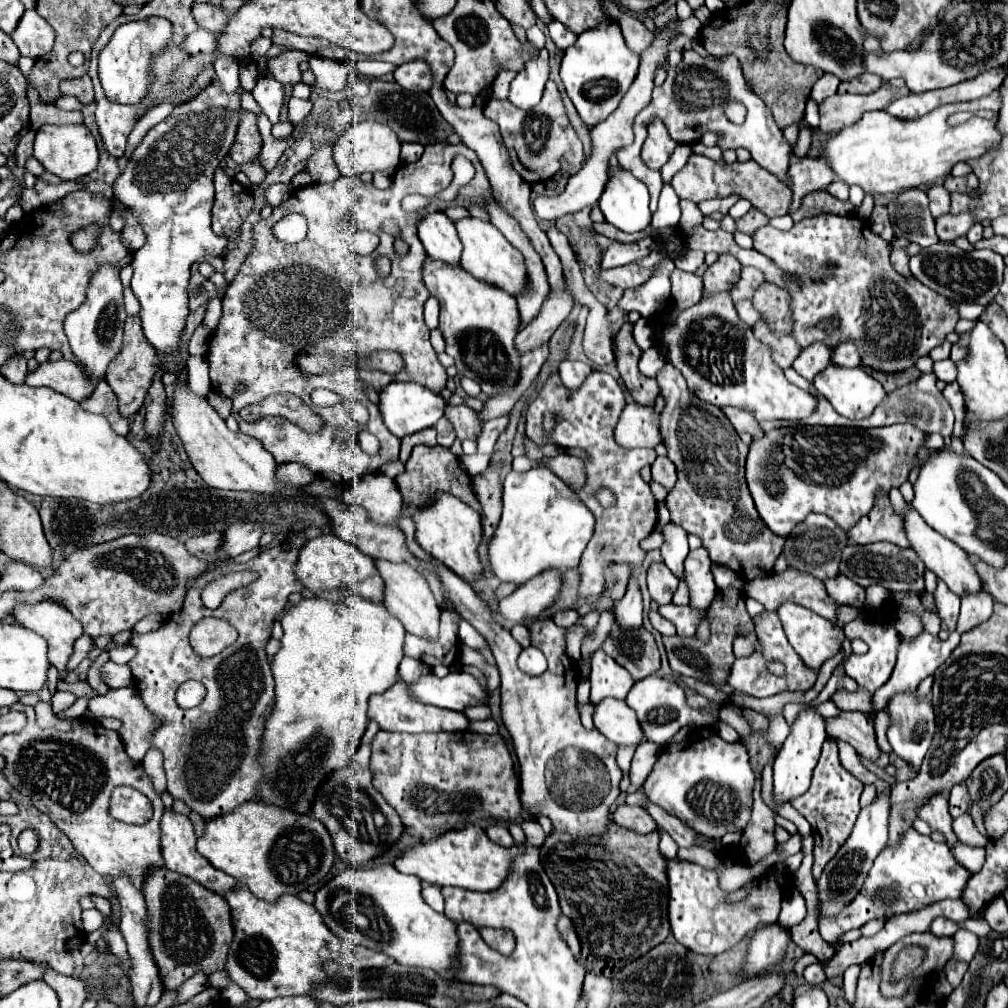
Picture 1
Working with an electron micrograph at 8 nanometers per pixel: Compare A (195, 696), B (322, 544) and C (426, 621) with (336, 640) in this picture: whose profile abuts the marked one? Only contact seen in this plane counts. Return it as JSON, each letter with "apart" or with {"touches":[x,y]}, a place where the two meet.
{"A":"apart","B":{"touches":[348,596]},"C":{"touches":[395,616]}}

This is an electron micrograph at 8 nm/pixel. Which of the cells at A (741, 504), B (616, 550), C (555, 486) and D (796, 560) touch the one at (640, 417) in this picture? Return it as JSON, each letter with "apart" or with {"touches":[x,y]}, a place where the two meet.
{"A":{"touches":[659,428]},"B":{"touches":[617,441]},"C":"apart","D":"apart"}

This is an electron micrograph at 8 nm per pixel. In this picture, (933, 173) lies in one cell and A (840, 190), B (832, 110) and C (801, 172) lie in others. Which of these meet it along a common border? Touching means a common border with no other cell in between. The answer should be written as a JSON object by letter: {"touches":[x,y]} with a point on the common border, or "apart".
{"A":{"touches":[842,181]},"B":{"touches":[857,121]},"C":{"touches":[828,165]}}

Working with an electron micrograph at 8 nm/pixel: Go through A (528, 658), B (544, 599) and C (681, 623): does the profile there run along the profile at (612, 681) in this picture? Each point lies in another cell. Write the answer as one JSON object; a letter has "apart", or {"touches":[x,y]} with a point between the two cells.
{"A":"apart","B":"apart","C":"apart"}

